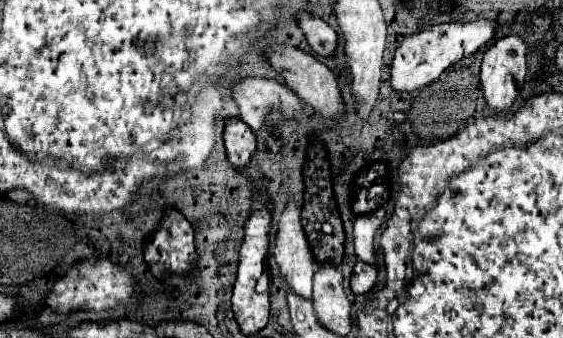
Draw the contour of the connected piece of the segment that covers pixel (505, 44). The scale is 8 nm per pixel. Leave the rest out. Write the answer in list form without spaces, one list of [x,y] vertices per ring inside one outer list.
[[[508,35],[504,39],[498,39],[482,59],[482,73],[480,73],[480,83],[484,89],[484,97],[488,105],[496,111],[506,111],[518,97],[518,89],[524,83],[526,77],[526,43],[518,35]]]

